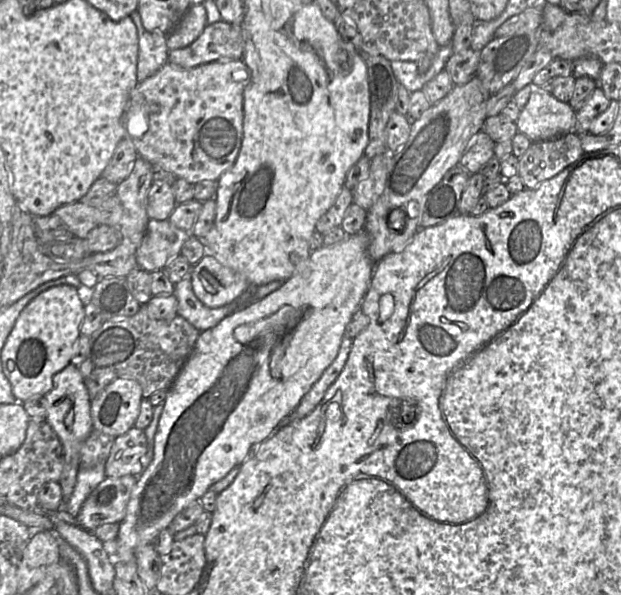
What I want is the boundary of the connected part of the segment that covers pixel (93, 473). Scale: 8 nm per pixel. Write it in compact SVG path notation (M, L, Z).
M99 463L92 468L80 468L73 493L64 505L65 511L76 518L87 497L105 478L105 463Z

